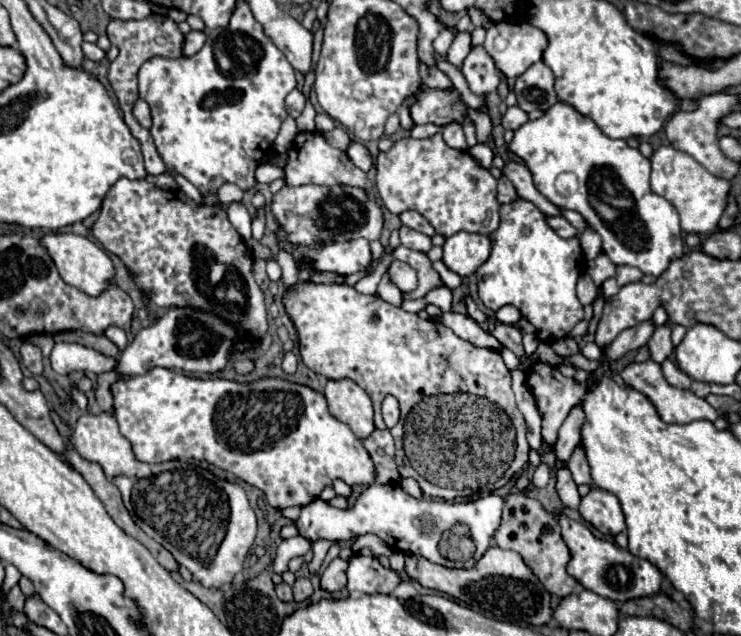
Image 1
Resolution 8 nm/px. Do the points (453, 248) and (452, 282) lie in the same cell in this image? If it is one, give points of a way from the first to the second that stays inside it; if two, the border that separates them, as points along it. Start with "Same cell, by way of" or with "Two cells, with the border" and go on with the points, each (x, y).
Two cells, with the border (442, 260), (445, 263), (445, 266), (447, 266), (447, 268), (451, 270), (451, 272), (455, 272), (455, 274), (459, 274), (459, 276), (463, 277)

